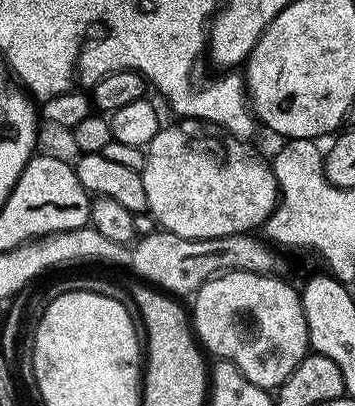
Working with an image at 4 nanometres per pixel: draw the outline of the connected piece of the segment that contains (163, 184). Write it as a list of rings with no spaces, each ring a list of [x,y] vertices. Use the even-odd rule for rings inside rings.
[[[177,126],[162,127],[145,147],[144,168],[139,172],[147,197],[147,212],[166,233],[180,239],[201,241],[221,239],[231,235],[252,233],[262,229],[273,215],[280,197],[277,177],[272,167],[253,156],[242,143],[231,142],[223,161],[209,148],[193,144],[190,136]]]

